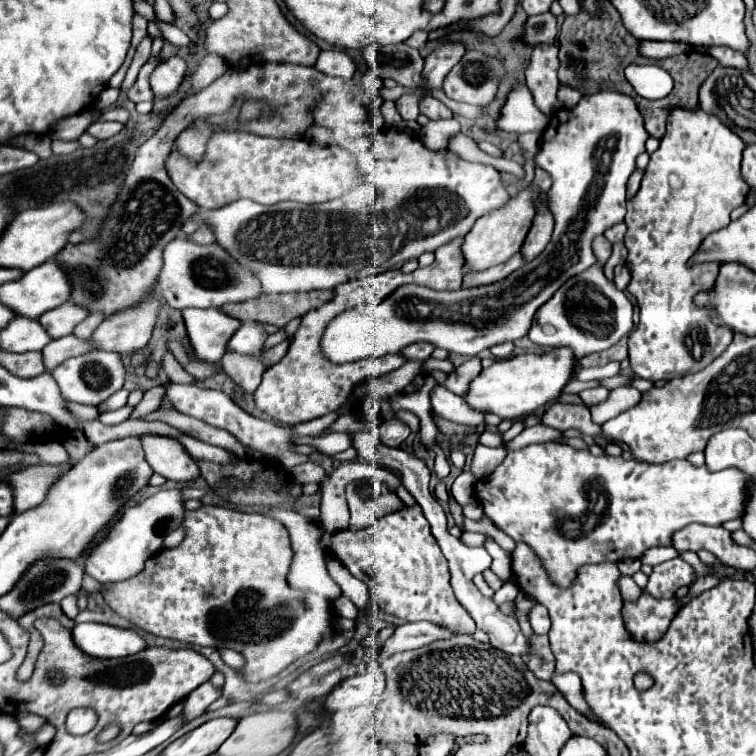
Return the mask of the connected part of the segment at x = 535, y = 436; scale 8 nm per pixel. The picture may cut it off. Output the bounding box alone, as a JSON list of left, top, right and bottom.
[506,423,562,451]

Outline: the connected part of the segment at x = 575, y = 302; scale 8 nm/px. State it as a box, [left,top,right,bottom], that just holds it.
[528,263,634,357]

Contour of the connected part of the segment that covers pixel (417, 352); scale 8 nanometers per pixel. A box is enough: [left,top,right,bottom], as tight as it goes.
[402,341,436,361]

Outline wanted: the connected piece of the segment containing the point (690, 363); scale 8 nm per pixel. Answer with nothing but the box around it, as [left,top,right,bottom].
[624,105,750,381]

